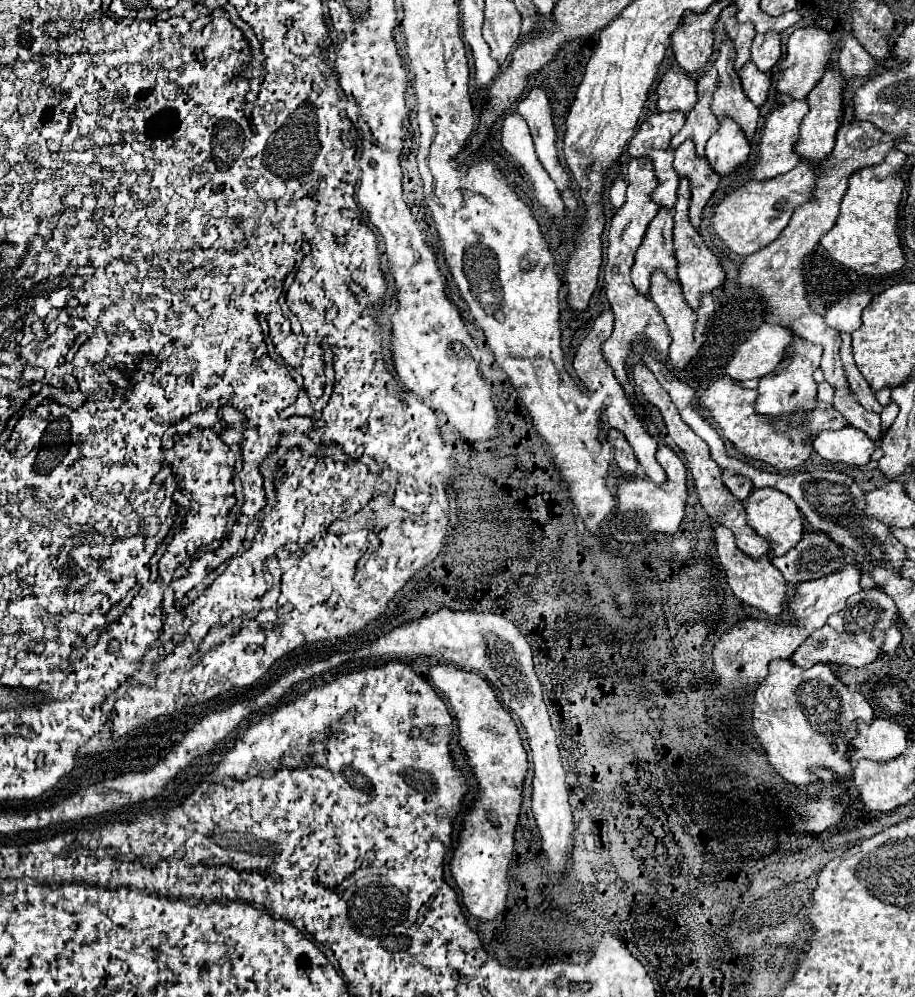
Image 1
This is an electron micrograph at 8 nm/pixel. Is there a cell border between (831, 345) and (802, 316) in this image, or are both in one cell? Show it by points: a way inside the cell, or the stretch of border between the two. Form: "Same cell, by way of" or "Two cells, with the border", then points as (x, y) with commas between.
Same cell, by way of (815, 332)

